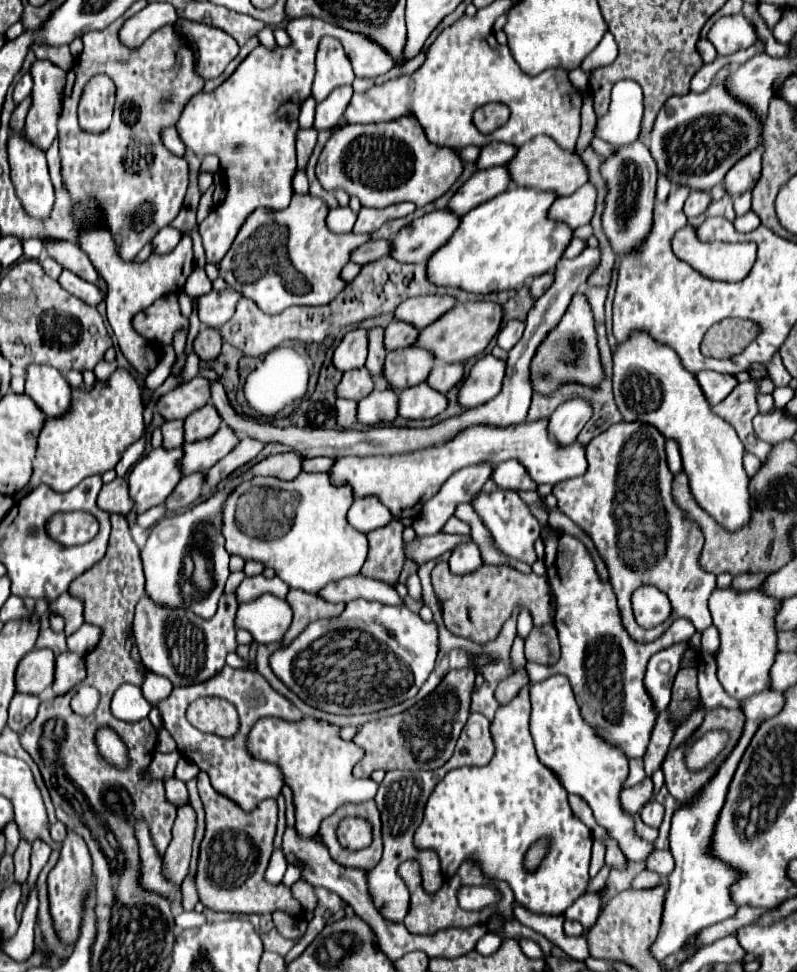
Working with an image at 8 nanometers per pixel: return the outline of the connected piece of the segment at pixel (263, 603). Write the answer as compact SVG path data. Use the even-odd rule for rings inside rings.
M272 594L240 604L236 612L236 628L244 628L252 634L254 642L270 644L280 642L292 622L292 610L286 600Z

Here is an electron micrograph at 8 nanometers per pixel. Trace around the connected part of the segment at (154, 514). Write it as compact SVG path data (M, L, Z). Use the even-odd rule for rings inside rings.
M156 506L156 508L150 508L148 512L140 514L140 516L136 518L136 524L142 526L144 530L148 530L148 528L154 526L162 516L164 516L164 506Z

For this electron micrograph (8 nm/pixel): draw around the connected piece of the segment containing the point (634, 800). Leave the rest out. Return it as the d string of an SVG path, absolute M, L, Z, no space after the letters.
M644 778L640 784L620 790L620 806L624 808L624 812L634 814L648 802L650 796L652 796L652 780Z

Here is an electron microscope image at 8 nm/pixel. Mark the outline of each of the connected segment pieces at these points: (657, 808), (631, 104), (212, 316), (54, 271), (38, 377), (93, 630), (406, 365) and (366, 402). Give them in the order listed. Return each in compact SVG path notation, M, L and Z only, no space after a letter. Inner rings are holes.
M656 800L648 802L642 810L640 810L640 818L644 820L644 824L652 826L652 828L658 828L660 822L662 822L662 816L664 816L664 806Z
M621 80L612 88L608 114L598 118L594 136L608 144L628 144L638 138L642 116L642 88L632 80Z
M226 288L224 292L208 292L204 296L198 298L198 318L202 324L206 324L208 328L220 328L224 326L234 310L236 310L236 302L240 300L242 296L236 294L234 290Z
M48 256L48 258L44 258L40 264L42 264L44 272L46 272L50 278L54 278L54 280L56 280L56 278L60 276L60 272L62 272L62 266L60 266L56 260L52 260L50 256Z
M32 366L26 374L26 394L52 418L64 416L72 406L72 388L56 368Z
M84 624L78 632L74 632L68 638L68 650L76 654L86 654L98 644L98 638L100 638L100 630L92 624Z
M402 348L386 354L382 378L392 390L404 390L426 380L432 368L432 354L424 348Z
M378 390L370 392L364 400L358 402L358 424L362 428L378 426L378 424L390 424L398 412L396 412L396 392Z

